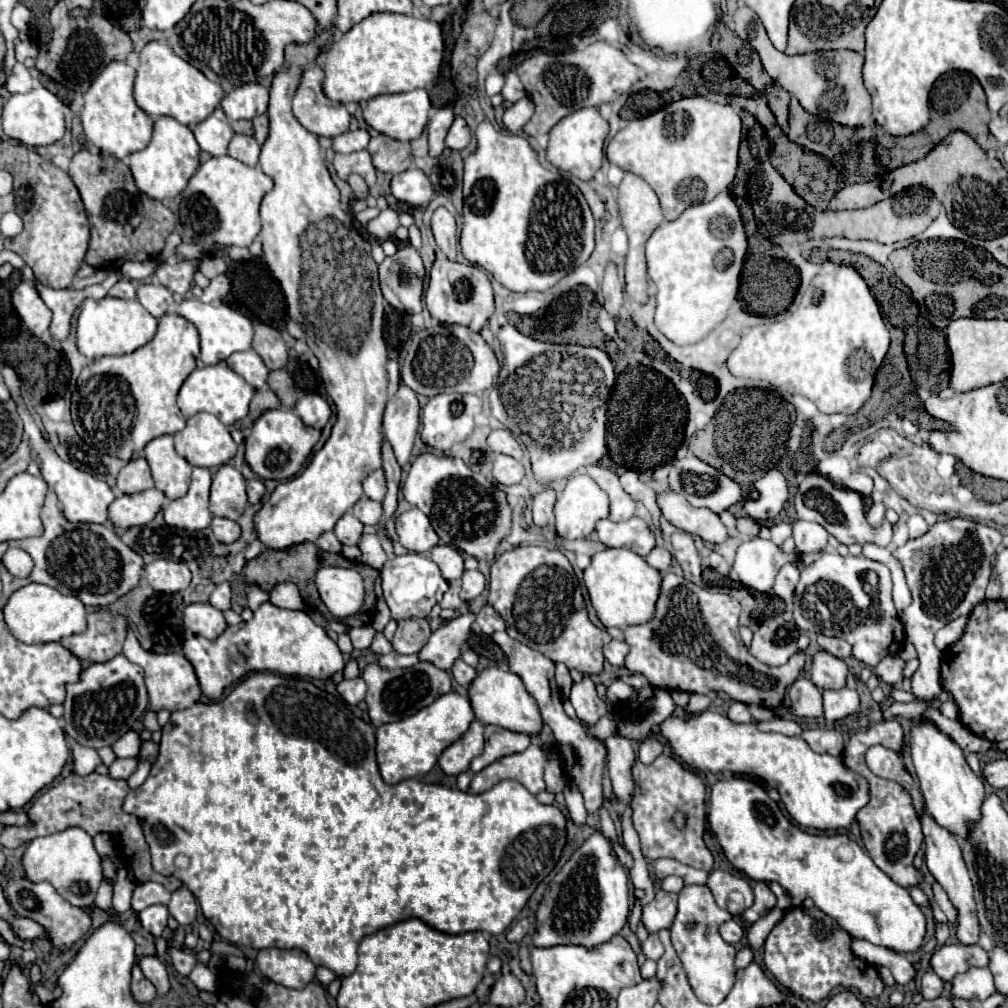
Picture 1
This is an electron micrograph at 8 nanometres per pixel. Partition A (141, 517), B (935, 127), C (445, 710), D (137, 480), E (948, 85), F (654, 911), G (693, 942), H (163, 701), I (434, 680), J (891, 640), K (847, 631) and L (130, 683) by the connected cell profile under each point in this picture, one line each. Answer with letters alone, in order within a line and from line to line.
A
B E
C
D
F
G
H
I
J K
L

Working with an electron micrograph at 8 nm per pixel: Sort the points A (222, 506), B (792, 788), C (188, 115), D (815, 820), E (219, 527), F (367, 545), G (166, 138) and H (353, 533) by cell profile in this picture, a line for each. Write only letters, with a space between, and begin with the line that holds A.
A
B D
C
E
F
G
H

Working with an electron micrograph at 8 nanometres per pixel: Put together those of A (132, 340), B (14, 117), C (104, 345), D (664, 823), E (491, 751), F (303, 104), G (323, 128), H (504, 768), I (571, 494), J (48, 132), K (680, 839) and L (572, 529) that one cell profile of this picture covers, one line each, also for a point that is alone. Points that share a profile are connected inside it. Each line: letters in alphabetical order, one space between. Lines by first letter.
A C
B J
D K
E
F G
H
I L

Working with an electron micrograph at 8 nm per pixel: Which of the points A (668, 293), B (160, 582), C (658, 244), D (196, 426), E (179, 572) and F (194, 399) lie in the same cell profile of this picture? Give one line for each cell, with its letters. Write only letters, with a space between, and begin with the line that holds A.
A C
B E
D
F

